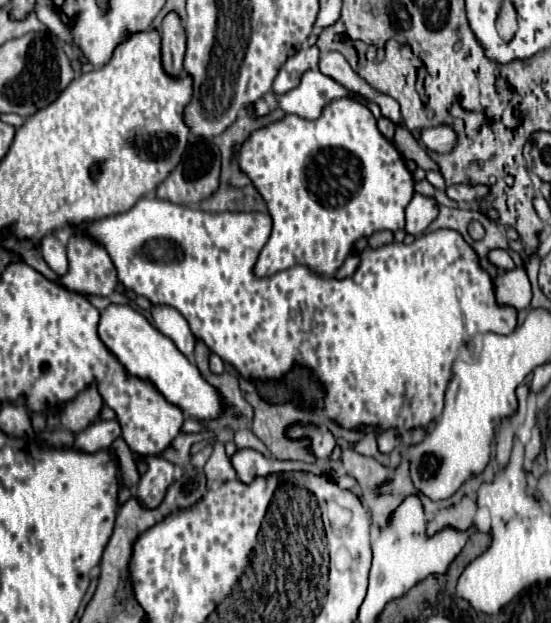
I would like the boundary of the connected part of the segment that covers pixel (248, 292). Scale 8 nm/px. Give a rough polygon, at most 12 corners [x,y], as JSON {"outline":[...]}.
{"outline":[[142,197],[72,227],[244,379],[428,427],[516,309],[456,231],[256,279],[268,213]]}

